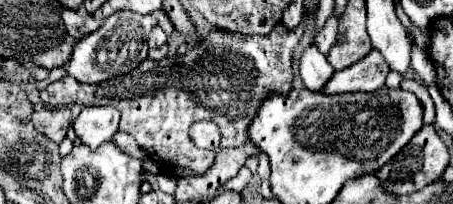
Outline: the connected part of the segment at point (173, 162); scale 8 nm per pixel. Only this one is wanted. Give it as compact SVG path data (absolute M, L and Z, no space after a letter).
M300 24L294 32L286 32L284 26L276 26L268 38L236 38L236 34L220 34L220 30L210 32L204 40L194 44L184 56L166 56L162 62L154 62L146 58L136 70L112 78L108 82L100 82L96 86L84 86L76 82L72 76L64 76L52 84L48 84L40 98L48 108L62 108L72 104L80 106L114 106L120 112L120 130L130 134L136 144L152 158L160 172L172 178L182 176L194 176L204 174L208 166L214 162L214 150L200 150L192 144L188 136L188 128L196 120L212 120L220 132L222 140L220 146L244 146L248 142L248 136L244 130L248 130L248 118L256 114L256 106L260 106L260 98L268 94L268 90L280 90L280 94L288 92L292 88L292 54L298 46L304 32L304 24Z

